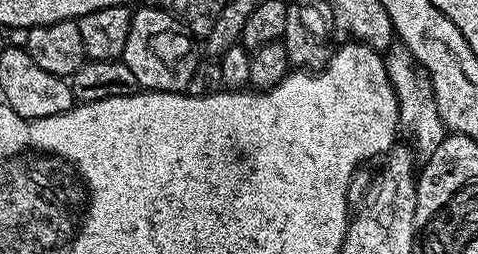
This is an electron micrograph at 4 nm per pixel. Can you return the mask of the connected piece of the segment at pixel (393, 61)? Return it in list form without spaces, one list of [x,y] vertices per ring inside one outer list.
[[[393,44],[388,47],[383,55],[384,67],[388,73],[388,83],[394,88],[394,96],[400,101],[400,124],[399,129],[408,134],[412,134],[411,149],[414,151],[417,159],[427,160],[434,156],[438,144],[446,136],[446,127],[442,116],[438,116],[438,104],[434,100],[434,84],[432,75],[422,68],[422,64],[402,44]]]

